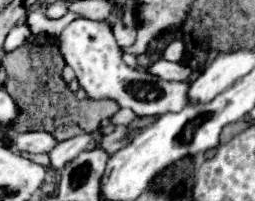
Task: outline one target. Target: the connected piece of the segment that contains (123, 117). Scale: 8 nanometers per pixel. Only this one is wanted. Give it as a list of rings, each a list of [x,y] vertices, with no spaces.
[[[120,109],[116,115],[110,117],[110,123],[112,123],[112,125],[128,125],[134,117],[136,117],[134,111],[130,111],[130,109]]]

